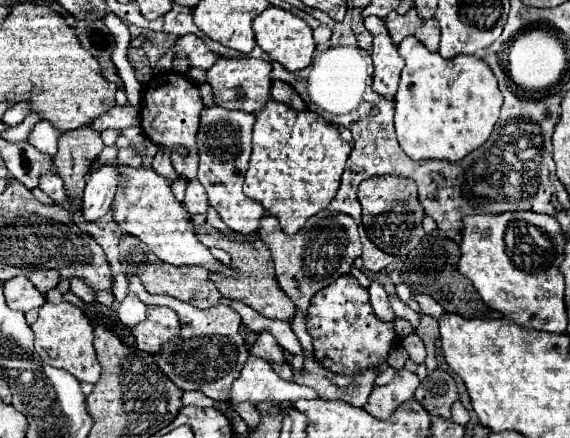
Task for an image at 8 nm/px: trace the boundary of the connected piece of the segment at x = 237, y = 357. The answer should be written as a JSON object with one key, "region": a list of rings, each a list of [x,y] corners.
{"region":[[[129,275],[129,289],[137,293],[143,299],[143,303],[167,305],[179,313],[179,319],[183,323],[181,337],[175,343],[165,343],[163,351],[155,355],[155,361],[163,369],[163,373],[183,391],[195,389],[215,401],[229,401],[231,381],[239,377],[239,371],[249,359],[249,349],[243,337],[239,335],[239,325],[241,325],[239,313],[235,313],[229,305],[197,309],[191,303],[185,303],[173,297],[155,297],[143,289],[139,277],[135,275]]]}

